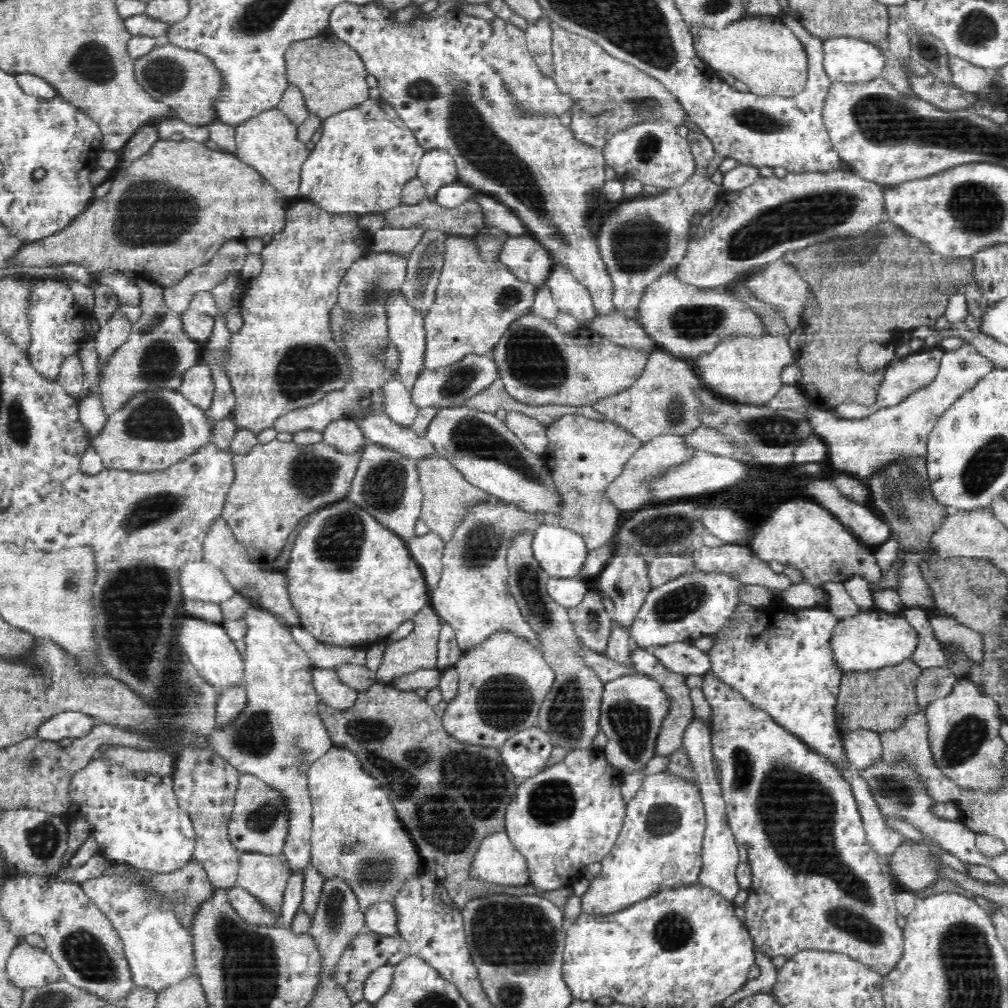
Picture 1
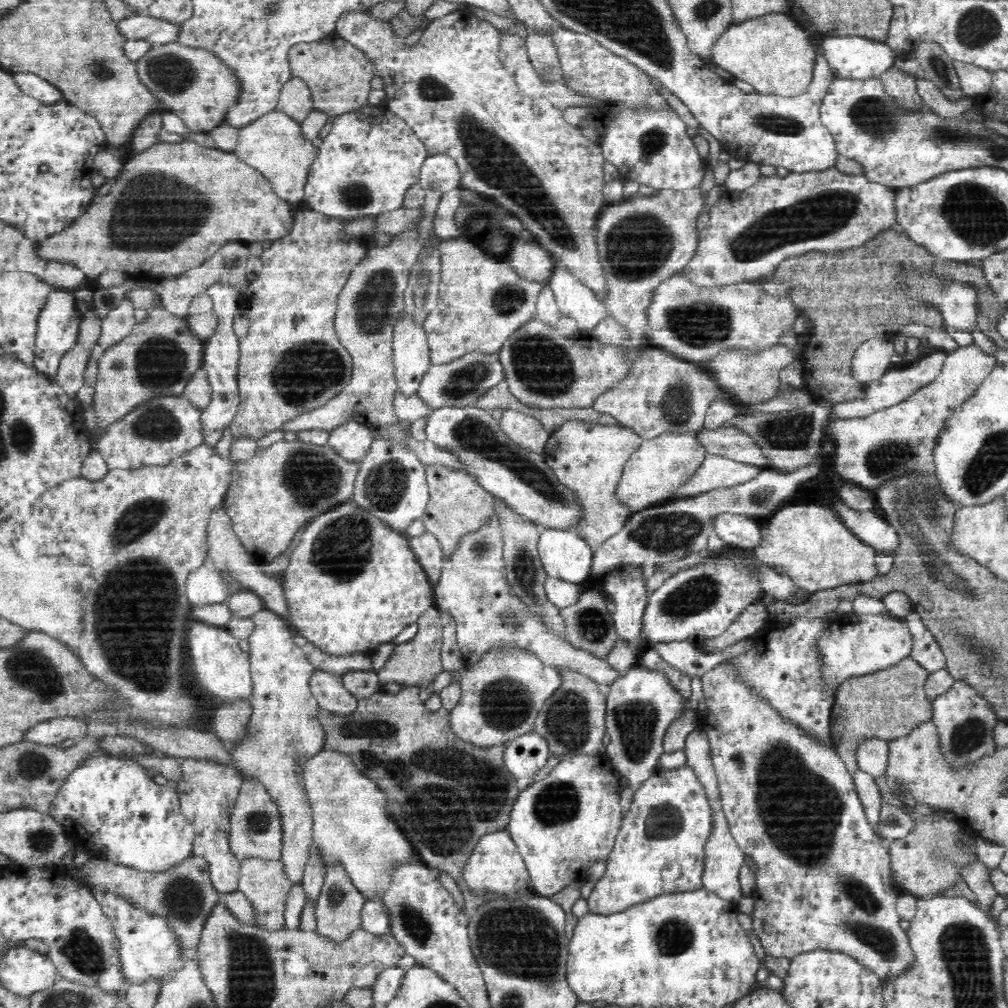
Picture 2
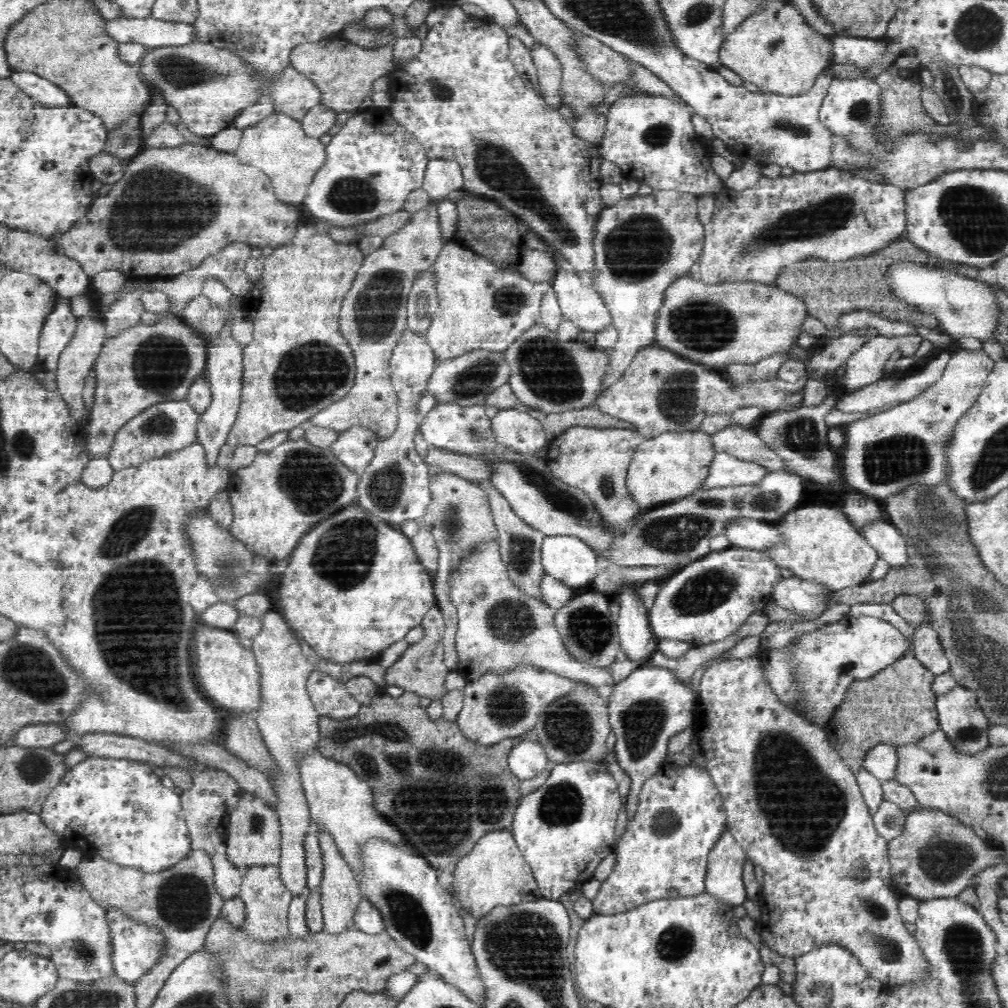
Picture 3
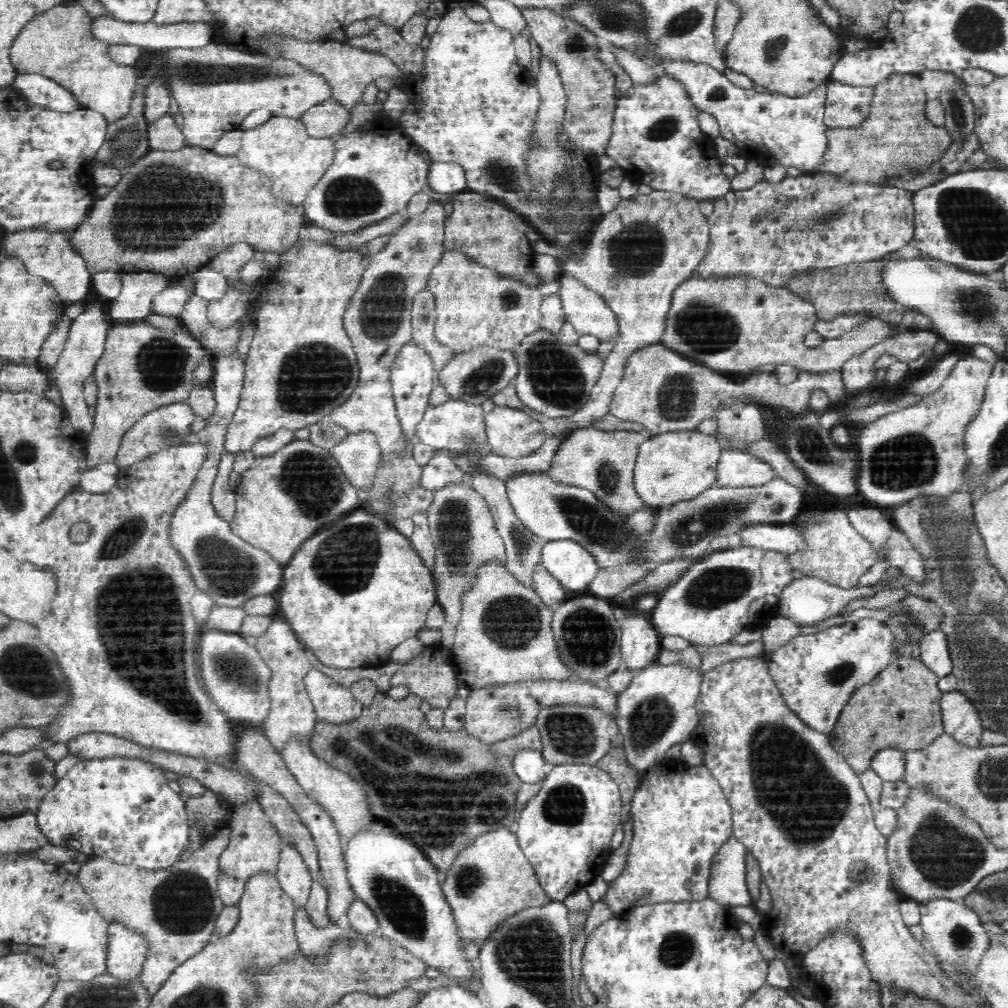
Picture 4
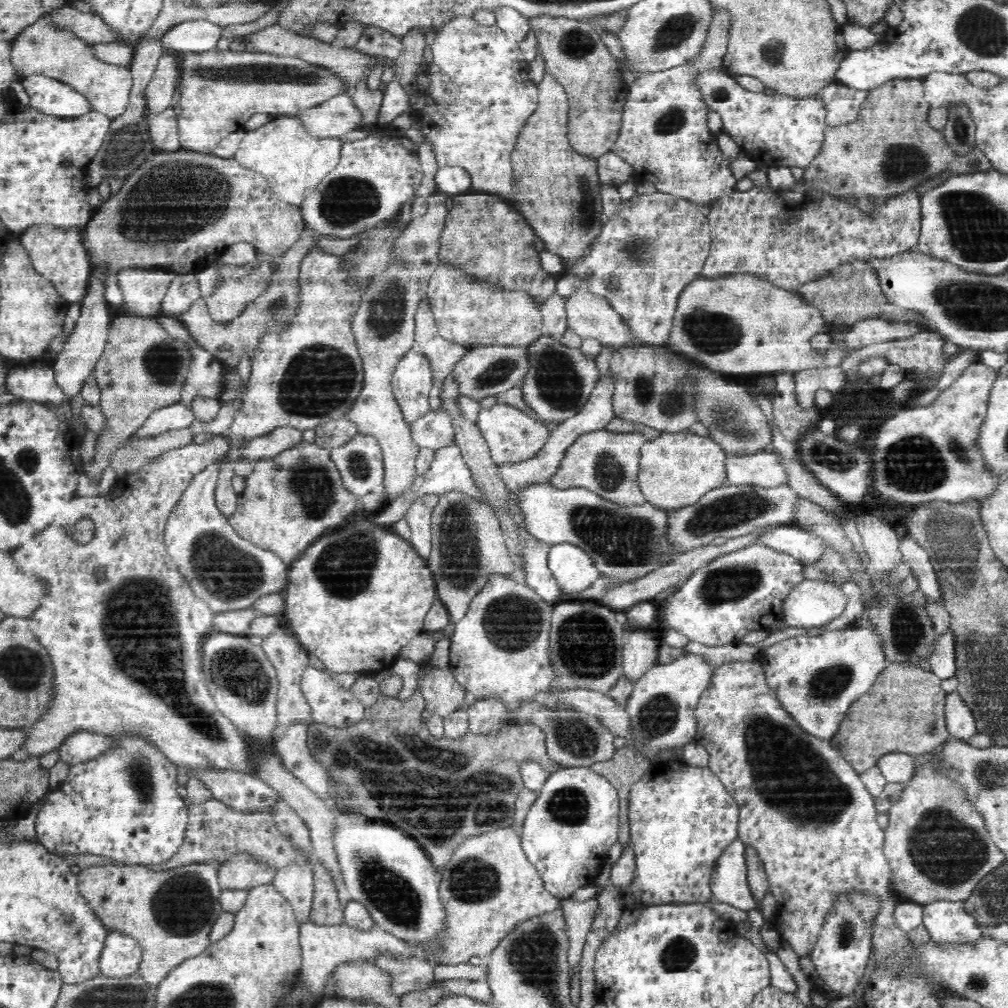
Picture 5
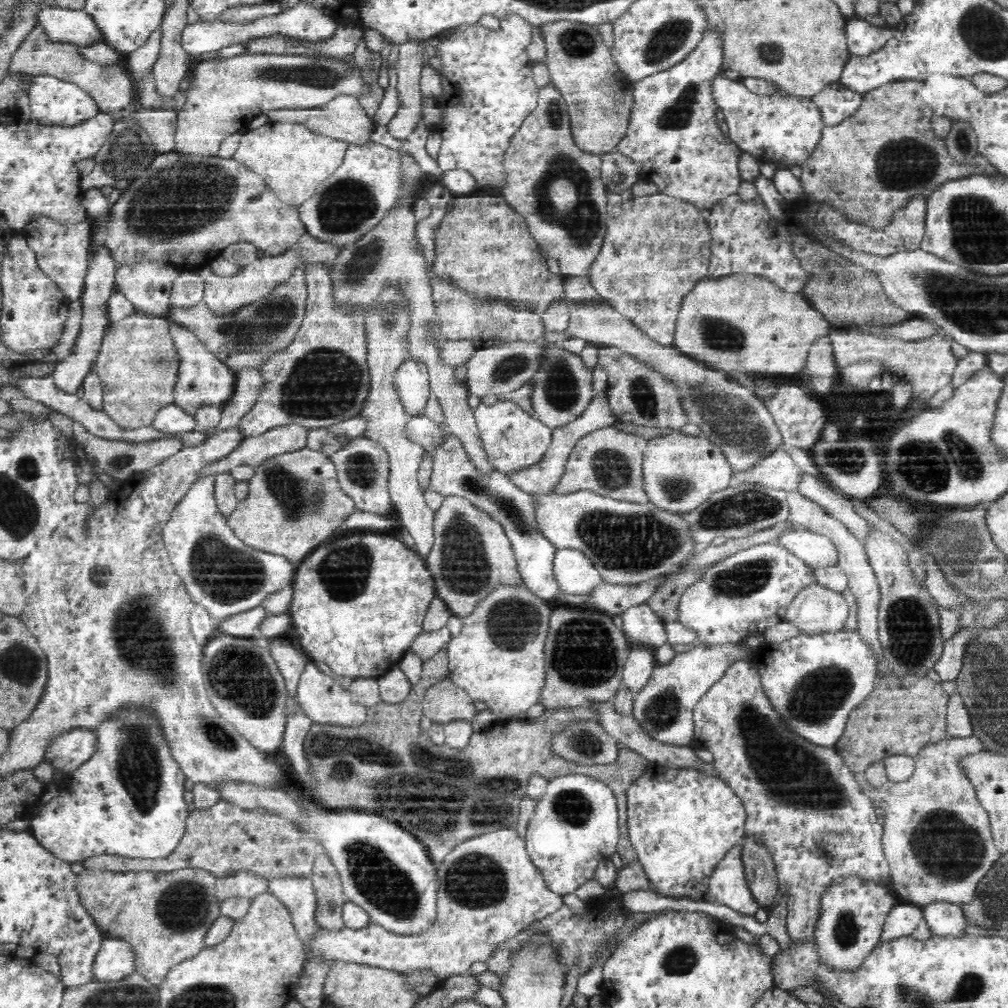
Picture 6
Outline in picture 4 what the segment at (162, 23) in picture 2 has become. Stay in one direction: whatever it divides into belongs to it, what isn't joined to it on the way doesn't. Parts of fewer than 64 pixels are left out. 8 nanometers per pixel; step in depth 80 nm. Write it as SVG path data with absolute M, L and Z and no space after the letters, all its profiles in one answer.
M110 17L96 18L91 21L92 36L98 40L102 40L110 44L129 44L141 46L145 51L152 52L160 50L176 50L179 48L200 48L207 44L214 43L214 31L212 31L212 24L198 22L198 23L178 23L170 24L168 26L159 26L153 21L144 24L138 23L124 23L120 20L114 20Z

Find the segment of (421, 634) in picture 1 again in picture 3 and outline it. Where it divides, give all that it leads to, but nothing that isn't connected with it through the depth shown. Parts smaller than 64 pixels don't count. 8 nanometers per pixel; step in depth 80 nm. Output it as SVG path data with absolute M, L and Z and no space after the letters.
M438 606L426 612L420 625L423 627L423 637L414 644L408 645L406 650L389 667L384 680L388 685L400 686L405 691L415 692L417 695L440 701L441 696L448 690L444 686L446 675L452 671L443 661L443 636L445 630L444 616Z

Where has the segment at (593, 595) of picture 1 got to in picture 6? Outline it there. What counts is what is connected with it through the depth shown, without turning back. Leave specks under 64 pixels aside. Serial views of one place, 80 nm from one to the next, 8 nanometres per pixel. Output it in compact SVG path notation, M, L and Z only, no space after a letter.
M554 606L544 646L544 688L540 700L546 710L608 703L622 686L630 644L608 614L582 607Z

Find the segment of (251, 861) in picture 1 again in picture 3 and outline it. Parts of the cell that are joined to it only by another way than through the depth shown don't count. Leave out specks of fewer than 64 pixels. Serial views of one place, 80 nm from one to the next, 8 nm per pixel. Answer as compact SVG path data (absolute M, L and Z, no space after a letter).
M278 865L254 866L242 873L239 897L244 903L245 916L239 930L249 934L249 938L261 944L272 944L290 936L287 921L288 909L291 906L292 893L280 879Z

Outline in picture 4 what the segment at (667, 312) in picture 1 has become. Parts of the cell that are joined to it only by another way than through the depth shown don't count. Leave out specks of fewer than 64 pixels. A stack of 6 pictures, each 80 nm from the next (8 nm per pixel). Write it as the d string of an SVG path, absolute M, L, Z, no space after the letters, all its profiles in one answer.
M694 276L686 279L675 288L671 307L664 323L664 334L660 343L670 350L680 353L692 362L707 366L717 372L742 372L764 366L790 364L806 372L830 372L841 370L844 363L852 356L864 352L873 344L898 335L891 329L892 324L878 317L854 326L852 330L837 337L836 344L823 342L817 347L805 344L806 336L812 332L814 322L818 320L816 309L810 302L784 287L773 287L763 280L746 276L734 276L722 279L702 279Z

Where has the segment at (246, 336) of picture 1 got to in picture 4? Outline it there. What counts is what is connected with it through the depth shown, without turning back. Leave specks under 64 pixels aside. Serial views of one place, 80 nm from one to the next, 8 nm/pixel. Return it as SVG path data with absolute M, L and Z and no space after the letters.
M298 239L292 248L279 254L278 266L272 270L270 280L275 277L281 285L278 295L270 296L266 306L259 308L259 298L248 298L244 304L257 309L249 313L256 316L255 333L251 347L244 355L245 379L238 408L230 420L225 436L225 450L234 454L250 451L252 446L282 428L300 430L326 419L336 407L350 398L359 383L359 363L353 352L351 337L343 327L343 314L350 298L359 287L366 268L360 250L342 250L328 241L316 242Z

